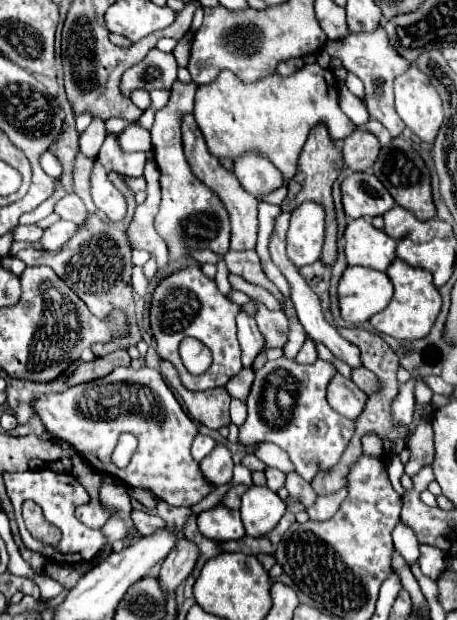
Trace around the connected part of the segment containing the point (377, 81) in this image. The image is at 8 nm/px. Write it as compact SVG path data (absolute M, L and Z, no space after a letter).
M377 27L371 33L351 33L349 37L345 37L345 41L327 40L323 47L331 57L337 57L342 61L343 67L357 75L364 84L365 89L365 107L369 111L371 117L375 117L377 121L381 121L389 133L393 137L397 137L403 129L405 123L401 121L401 117L395 111L395 103L393 103L393 83L397 75L409 69L409 61L405 61L401 55L395 51L395 47L389 43L389 37L385 33L383 27Z

